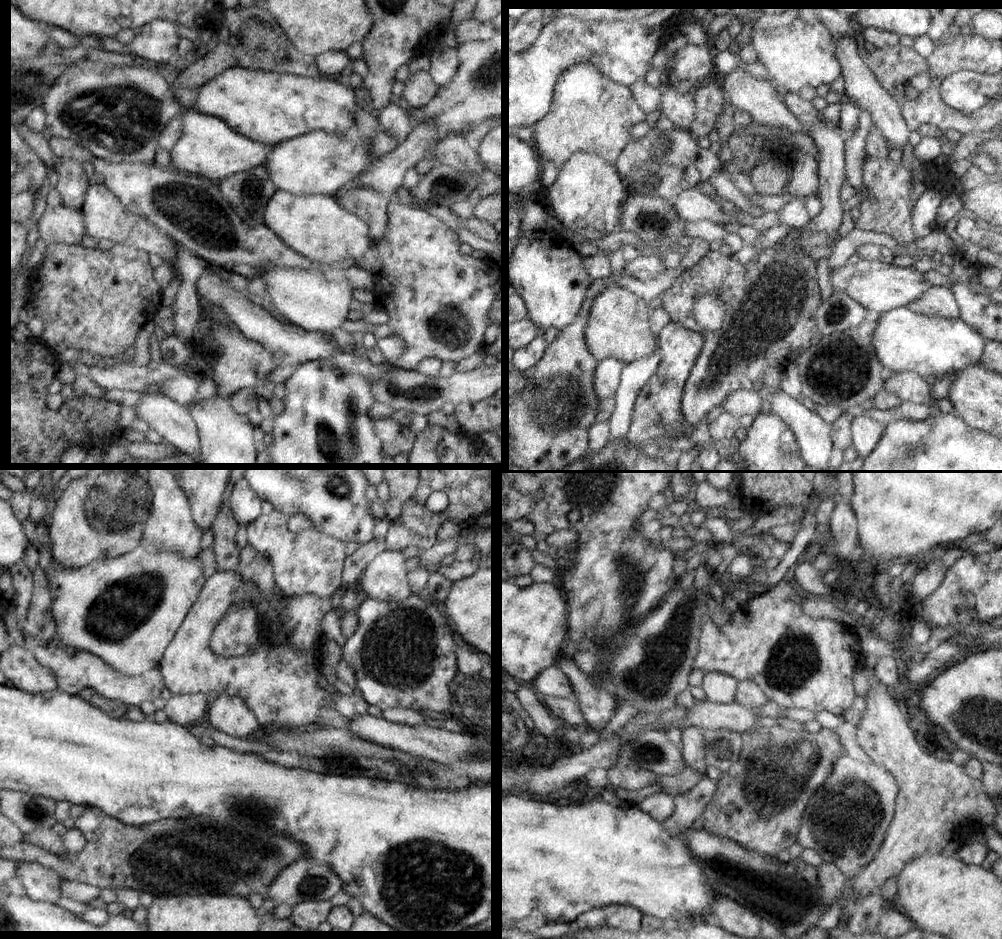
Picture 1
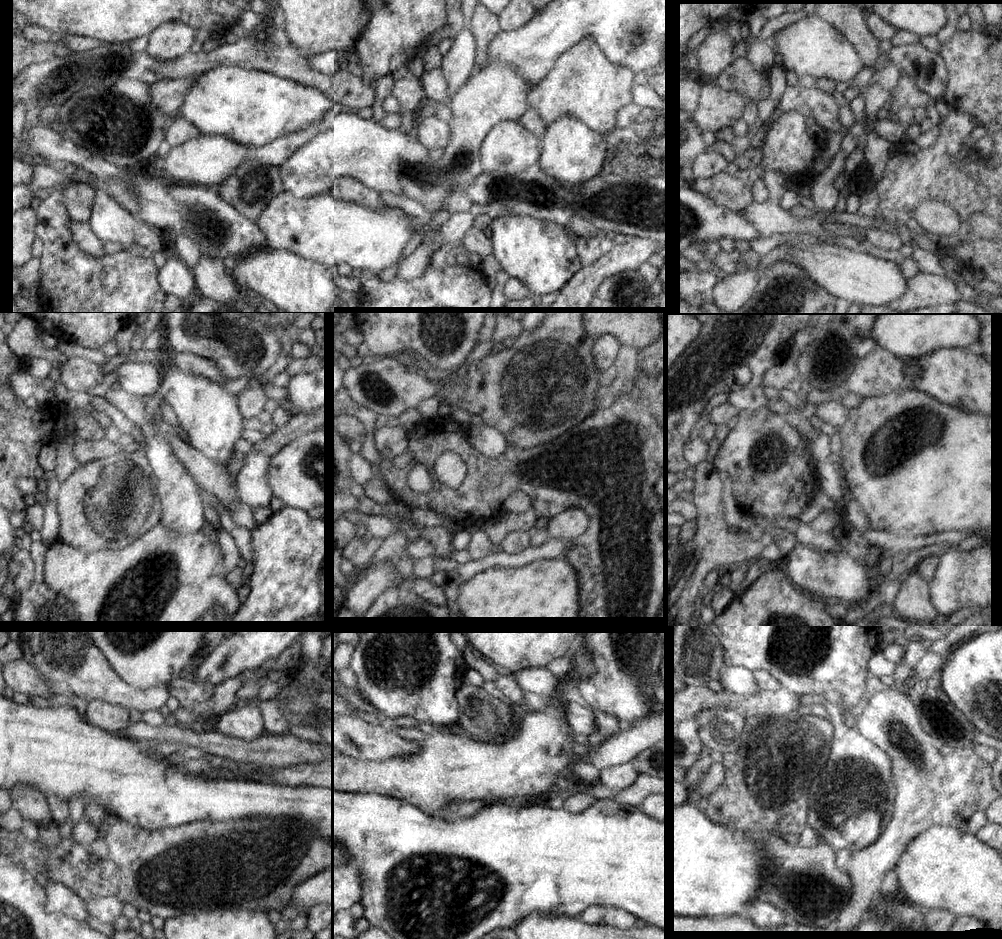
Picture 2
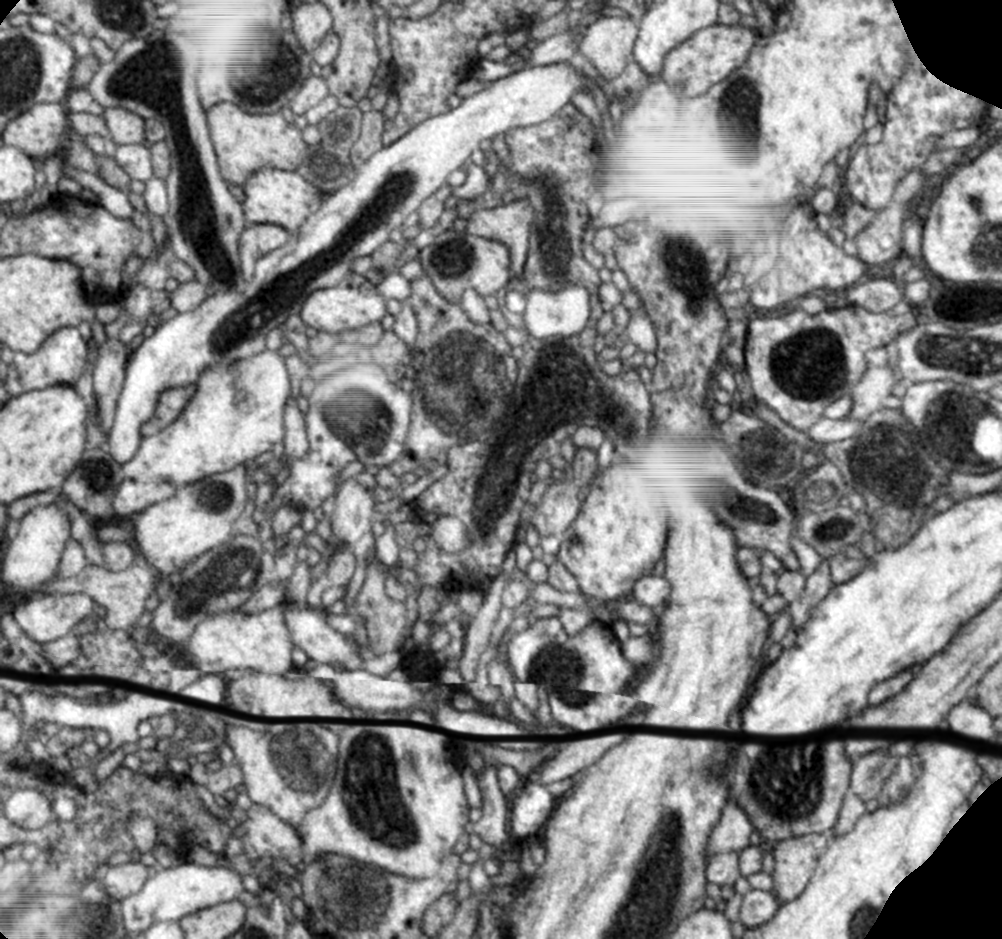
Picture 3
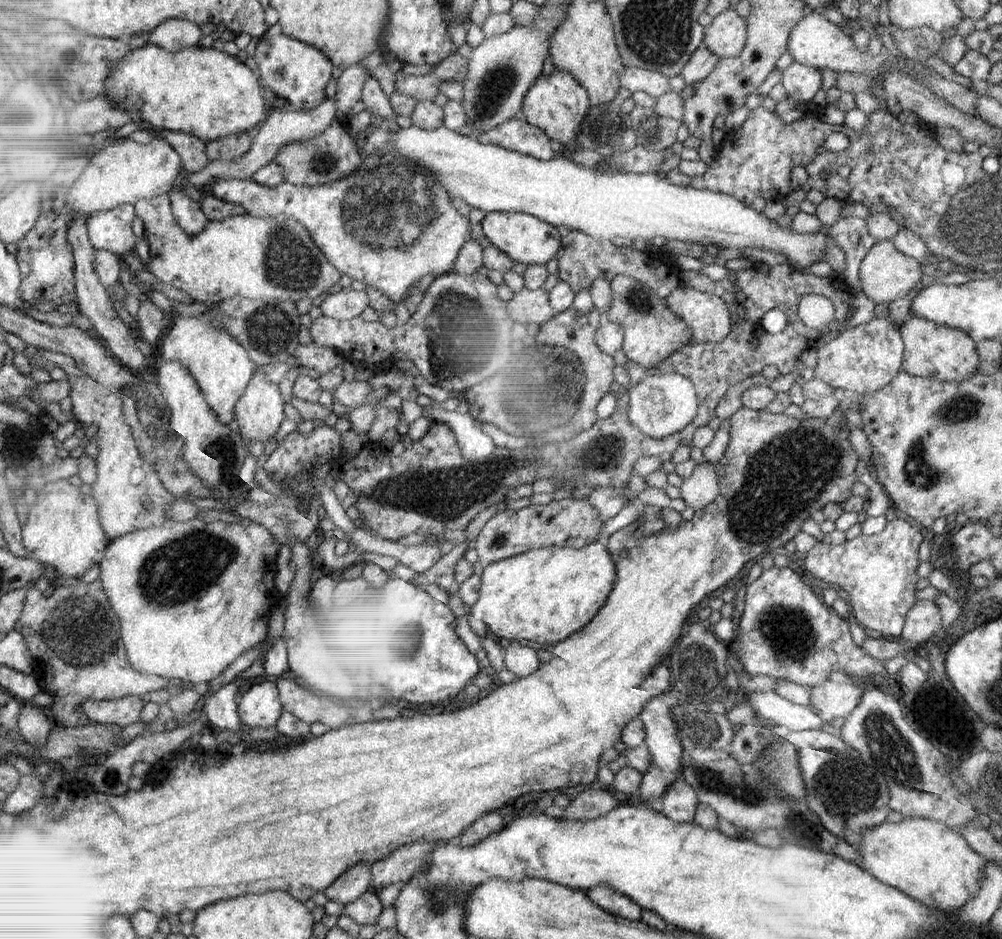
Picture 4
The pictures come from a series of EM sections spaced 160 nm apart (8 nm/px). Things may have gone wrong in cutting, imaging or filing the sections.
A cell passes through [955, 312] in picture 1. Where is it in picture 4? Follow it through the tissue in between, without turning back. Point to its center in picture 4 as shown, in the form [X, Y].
[886, 276]

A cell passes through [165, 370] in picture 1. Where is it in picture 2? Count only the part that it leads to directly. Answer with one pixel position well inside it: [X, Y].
[77, 375]

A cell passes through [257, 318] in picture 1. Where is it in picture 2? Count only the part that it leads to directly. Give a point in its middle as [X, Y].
[215, 284]

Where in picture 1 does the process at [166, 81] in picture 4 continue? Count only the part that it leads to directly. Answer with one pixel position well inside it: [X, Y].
[267, 106]

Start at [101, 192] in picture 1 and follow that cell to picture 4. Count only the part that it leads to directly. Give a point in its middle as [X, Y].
[111, 230]

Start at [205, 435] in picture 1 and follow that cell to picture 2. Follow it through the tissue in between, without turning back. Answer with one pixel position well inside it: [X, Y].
[210, 416]

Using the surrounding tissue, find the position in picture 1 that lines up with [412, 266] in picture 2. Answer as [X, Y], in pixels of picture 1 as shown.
[427, 266]

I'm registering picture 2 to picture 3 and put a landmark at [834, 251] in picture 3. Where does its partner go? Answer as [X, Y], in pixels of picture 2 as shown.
[882, 588]

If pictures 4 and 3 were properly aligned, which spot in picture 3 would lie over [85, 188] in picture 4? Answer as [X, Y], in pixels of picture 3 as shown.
[12, 609]

